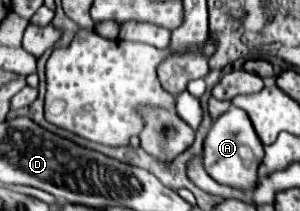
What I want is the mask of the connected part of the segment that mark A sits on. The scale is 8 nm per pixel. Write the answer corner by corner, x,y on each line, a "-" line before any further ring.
232,105
210,127
210,131
204,139
204,155
202,157
204,157
202,165
214,181
218,181
220,185
236,187
240,191
252,191
258,183
258,165
264,157
264,145
258,139
248,115
242,109

